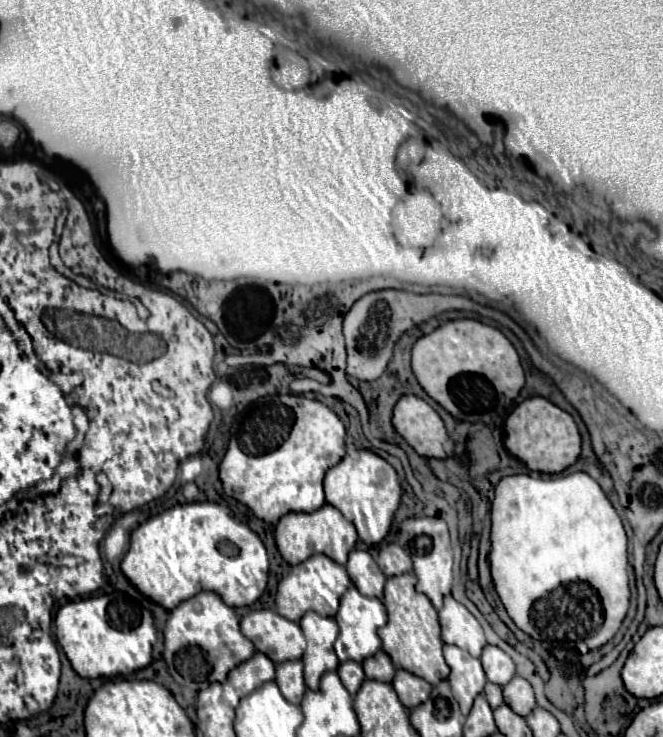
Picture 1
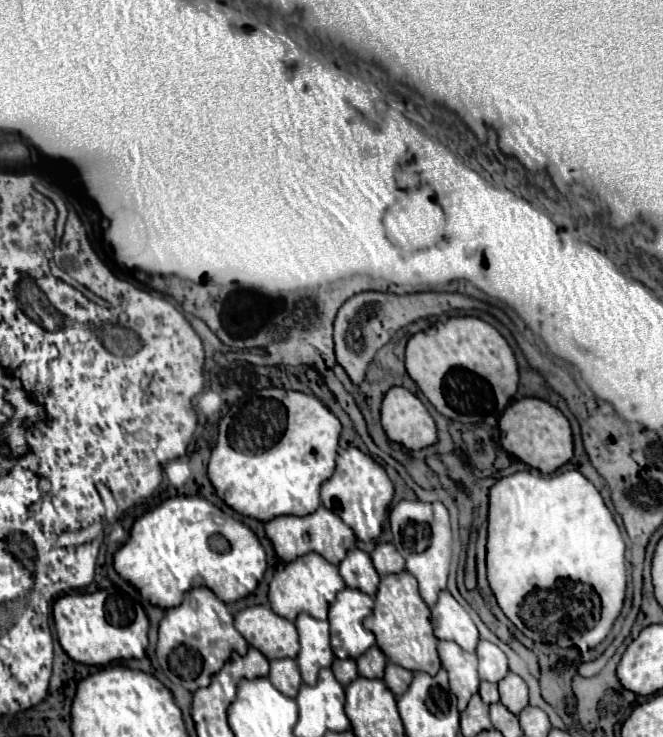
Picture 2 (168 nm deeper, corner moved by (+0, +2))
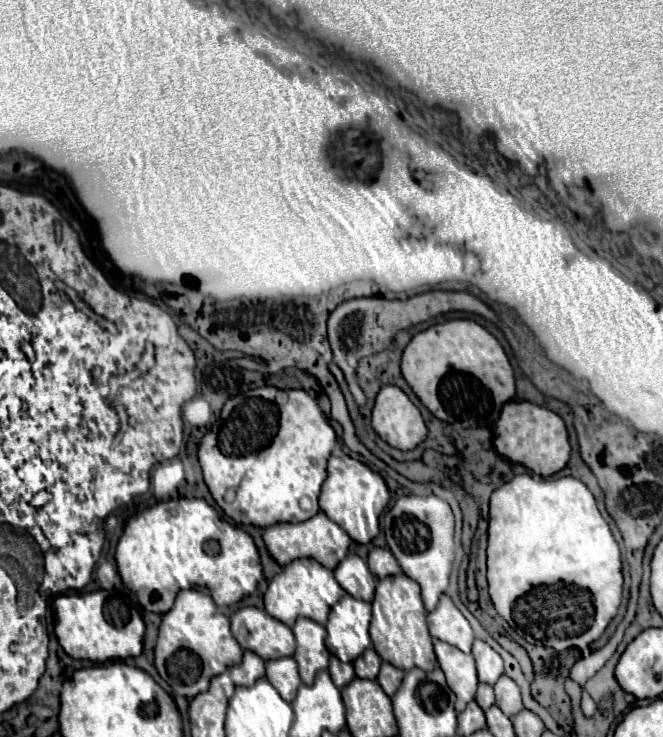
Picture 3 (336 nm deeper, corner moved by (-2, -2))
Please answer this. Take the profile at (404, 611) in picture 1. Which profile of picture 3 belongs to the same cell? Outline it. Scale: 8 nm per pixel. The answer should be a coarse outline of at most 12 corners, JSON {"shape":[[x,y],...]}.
{"shape":[[386,576],[370,640],[400,670],[436,666],[420,586]]}

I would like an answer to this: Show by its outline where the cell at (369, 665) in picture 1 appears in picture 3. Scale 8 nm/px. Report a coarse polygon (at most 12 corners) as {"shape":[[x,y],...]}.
{"shape":[[364,650],[352,666],[358,678],[376,680],[380,656]]}

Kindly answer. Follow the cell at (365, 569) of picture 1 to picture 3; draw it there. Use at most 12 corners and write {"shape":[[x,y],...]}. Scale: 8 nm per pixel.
{"shape":[[346,556],[336,582],[354,598],[370,602],[376,578],[360,556]]}

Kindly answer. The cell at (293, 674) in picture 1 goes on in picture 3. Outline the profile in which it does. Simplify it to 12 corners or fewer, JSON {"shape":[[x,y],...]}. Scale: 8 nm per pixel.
{"shape":[[294,658],[266,662],[266,678],[286,702],[302,684]]}

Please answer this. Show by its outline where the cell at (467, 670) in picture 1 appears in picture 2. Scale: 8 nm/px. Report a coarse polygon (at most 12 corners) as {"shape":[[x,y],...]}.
{"shape":[[442,640],[438,654],[464,712],[478,692],[478,658]]}

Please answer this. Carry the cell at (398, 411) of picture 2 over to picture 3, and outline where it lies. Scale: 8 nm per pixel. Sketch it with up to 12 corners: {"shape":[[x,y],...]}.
{"shape":[[382,386],[374,432],[398,450],[426,438],[420,410],[398,386]]}

